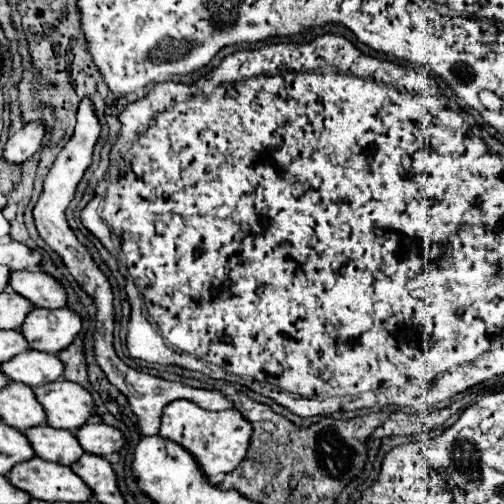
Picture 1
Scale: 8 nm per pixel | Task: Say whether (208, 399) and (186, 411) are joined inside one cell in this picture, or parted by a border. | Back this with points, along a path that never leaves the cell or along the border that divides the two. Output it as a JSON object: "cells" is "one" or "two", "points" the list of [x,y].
{"cells":"two","points":[[157,435],[164,408],[176,400],[192,401],[196,403],[196,406],[212,412],[219,412],[220,410],[227,410],[233,407]]}

